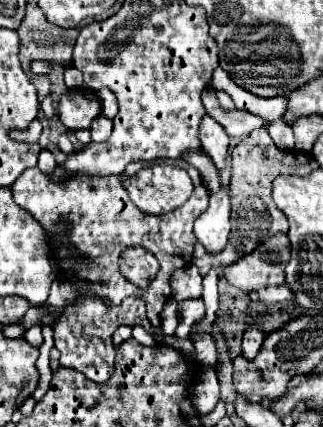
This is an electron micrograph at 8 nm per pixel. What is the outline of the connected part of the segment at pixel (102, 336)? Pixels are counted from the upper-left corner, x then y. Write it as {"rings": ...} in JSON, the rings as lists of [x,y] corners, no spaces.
{"rings":[[[129,297],[119,307],[107,307],[107,303],[99,303],[99,299],[77,299],[75,305],[65,307],[63,323],[59,323],[59,327],[55,327],[53,331],[55,347],[61,351],[59,363],[83,373],[91,381],[107,381],[115,367],[115,349],[111,343],[111,335],[119,325],[141,325],[149,333],[153,333],[151,327],[147,327],[145,303],[139,297]]]}

